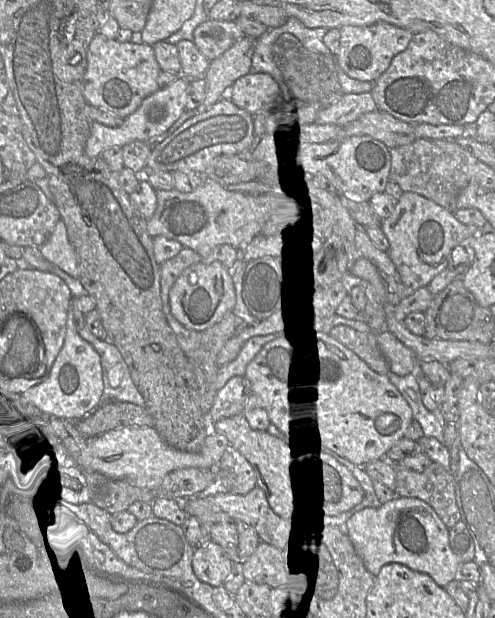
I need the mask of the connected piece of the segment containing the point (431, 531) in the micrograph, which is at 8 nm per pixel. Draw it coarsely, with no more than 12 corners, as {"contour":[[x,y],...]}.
{"contour":[[422,500],[364,508],[346,533],[373,576],[390,563],[444,588],[463,564]]}

